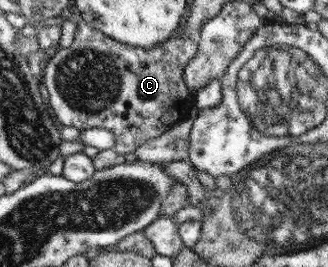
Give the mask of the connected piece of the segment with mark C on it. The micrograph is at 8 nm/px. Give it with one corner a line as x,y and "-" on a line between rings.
80,21
75,30
74,40
68,48
60,48
55,54
55,56
48,62
45,66
44,74
44,84
48,89
50,108
56,116
56,120
60,122
63,126
74,126
74,128
79,128
80,130
86,130
88,128
103,128
110,130
115,136
115,145
113,150
118,153
118,155
127,155
129,153
136,152
136,149
140,144
150,140
151,138
158,138
161,134
164,134
171,126
174,126
177,122
182,122
189,117
190,109
195,106
195,99
191,98
190,92
185,85
185,80
183,79
183,70
188,64
188,61
195,58
197,53
198,45
197,42
192,41
190,38
182,37
177,33
171,34
171,39
161,42
156,45
154,49
145,49
140,47
133,47
123,42
118,42
116,39
110,38
105,34
102,34
99,30
91,28
88,24

